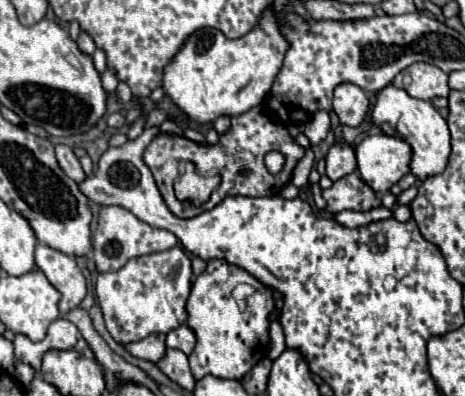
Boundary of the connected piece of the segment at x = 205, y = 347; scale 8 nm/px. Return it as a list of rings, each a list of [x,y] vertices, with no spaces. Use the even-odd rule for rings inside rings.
[[[221,259],[209,261],[207,269],[193,283],[187,301],[187,313],[189,327],[197,335],[197,345],[189,355],[195,379],[203,379],[205,375],[221,379],[241,379],[255,363],[259,363],[269,353],[269,315],[275,309],[273,291],[257,289],[247,299],[247,307],[241,311],[237,307],[237,301],[233,299],[233,289],[241,283],[247,283],[251,287],[265,287],[247,271]]]

